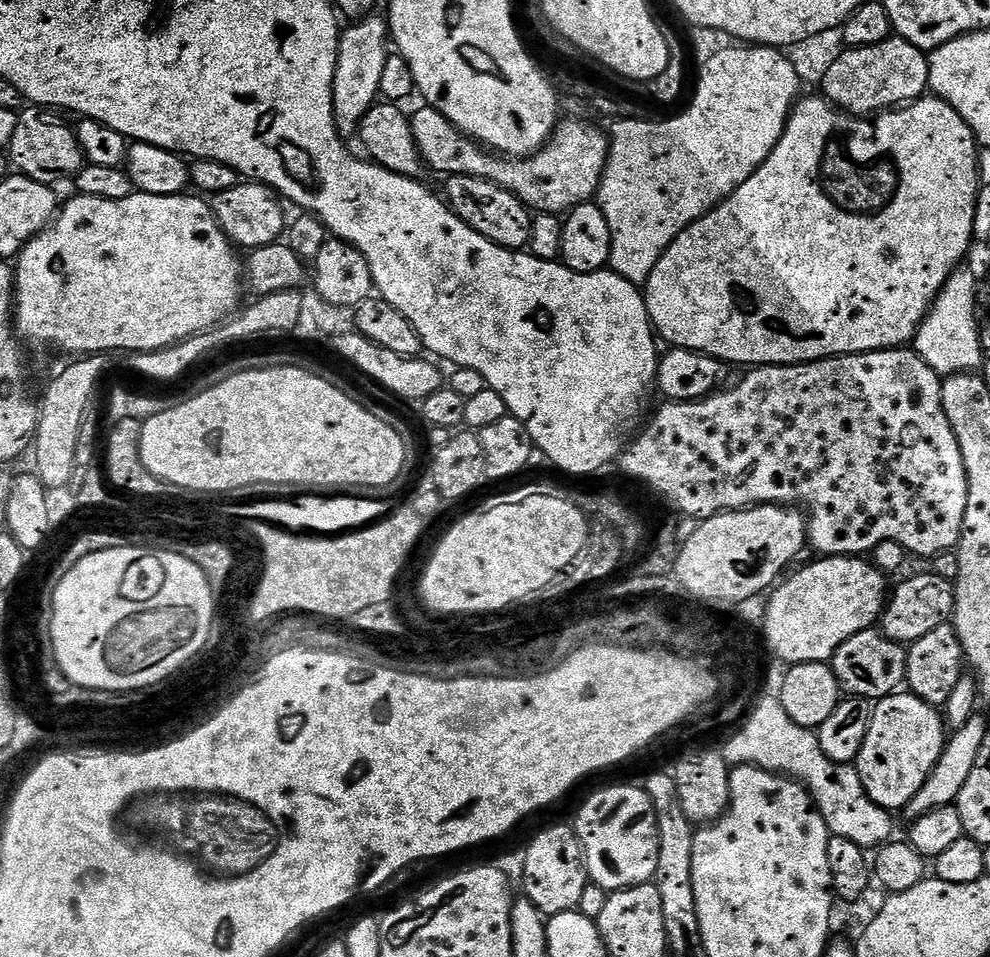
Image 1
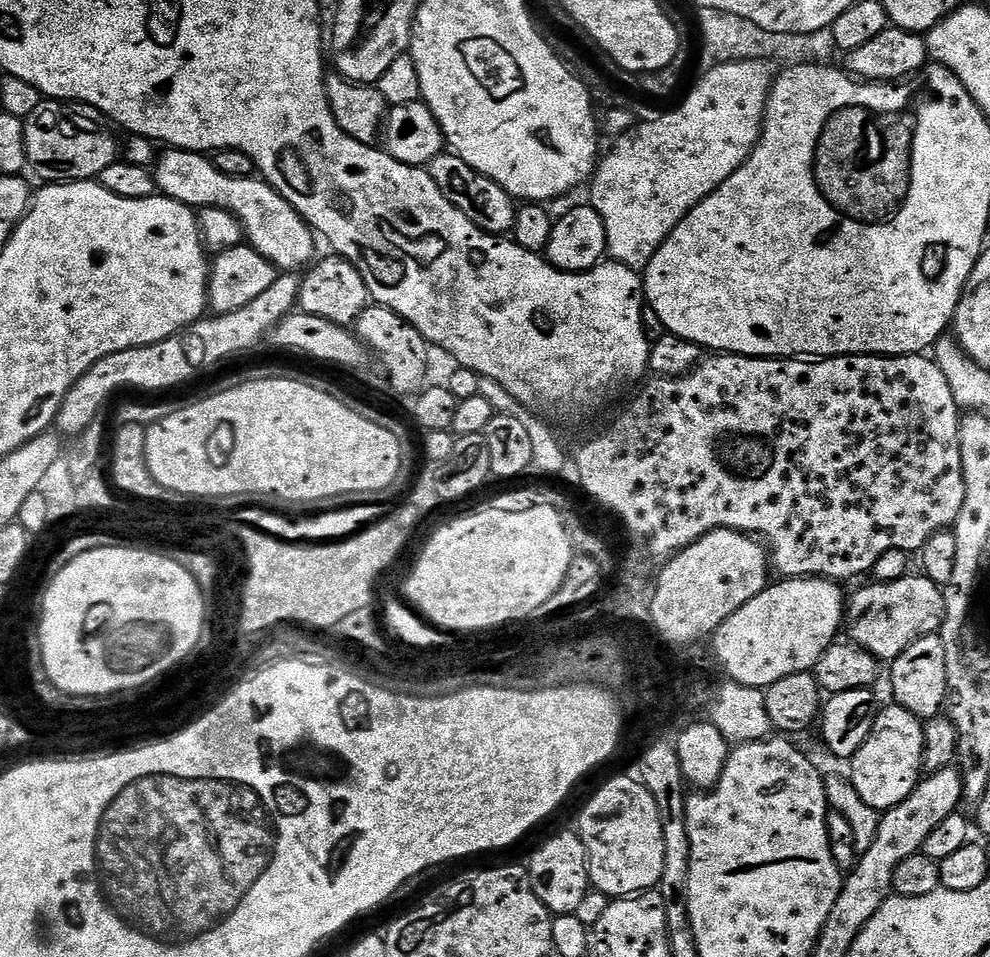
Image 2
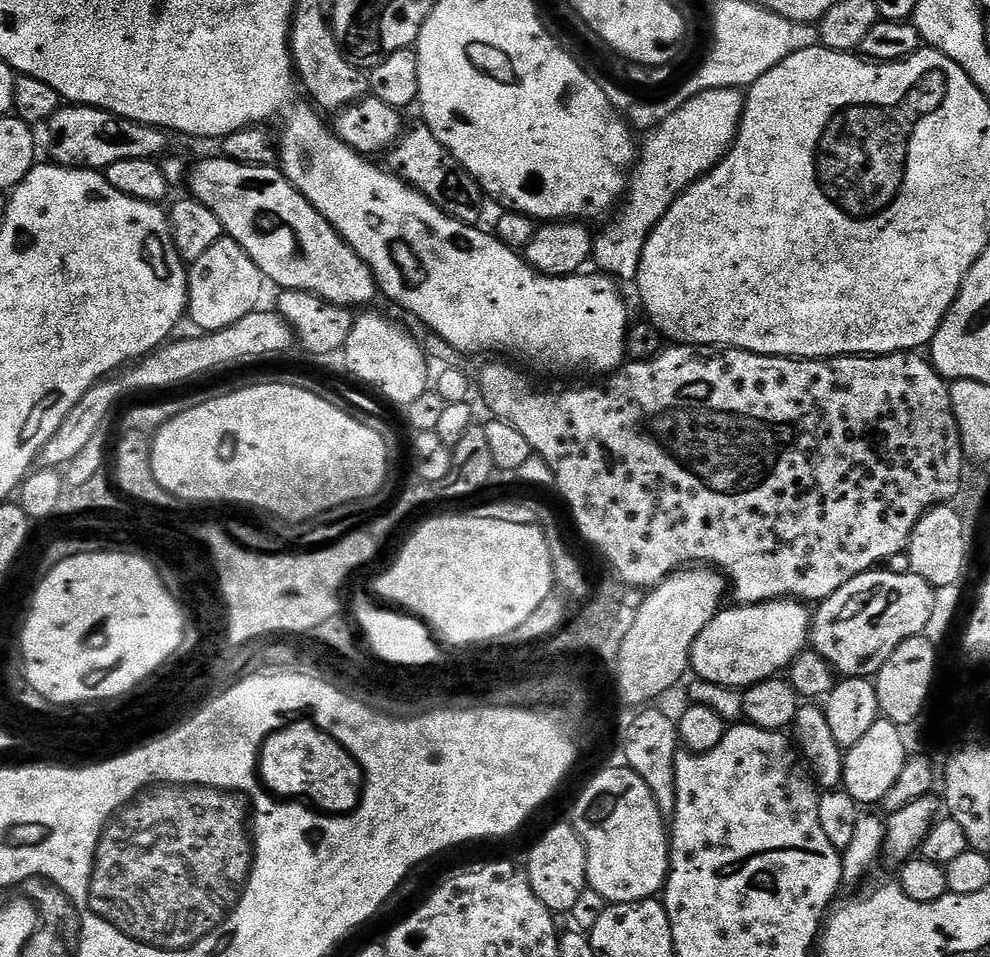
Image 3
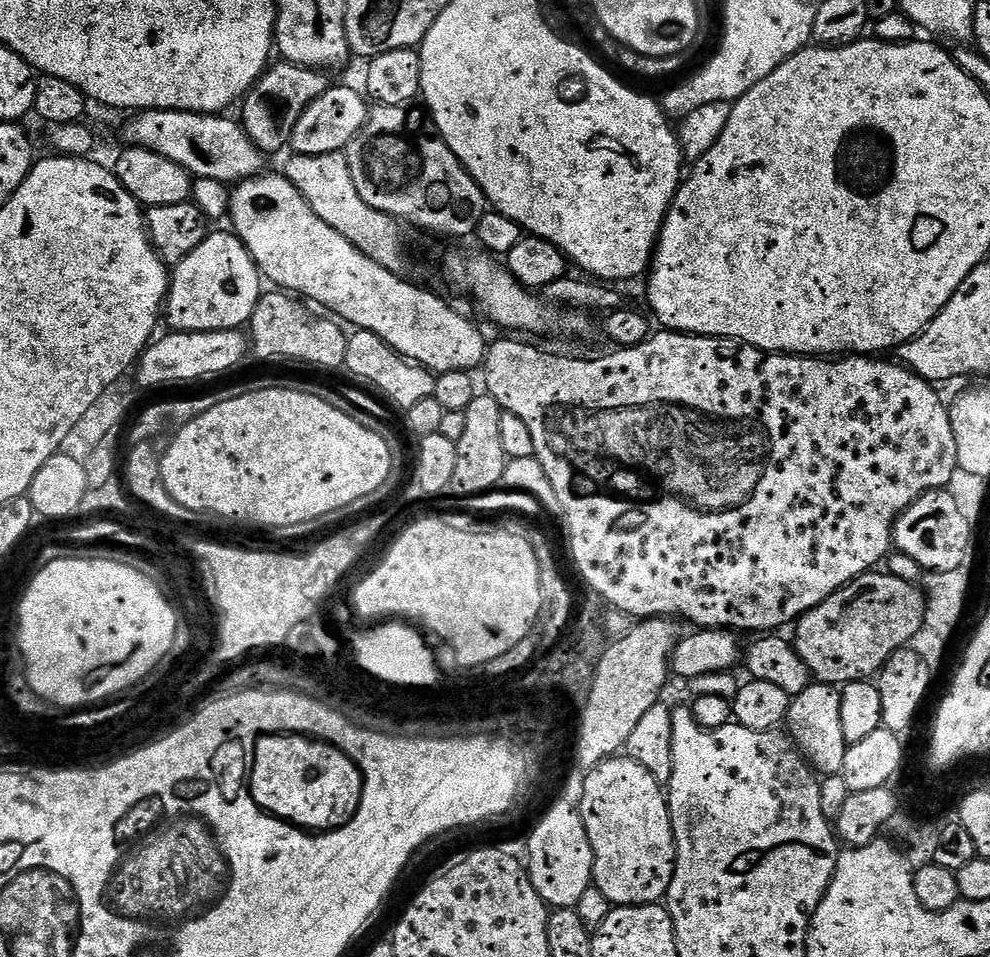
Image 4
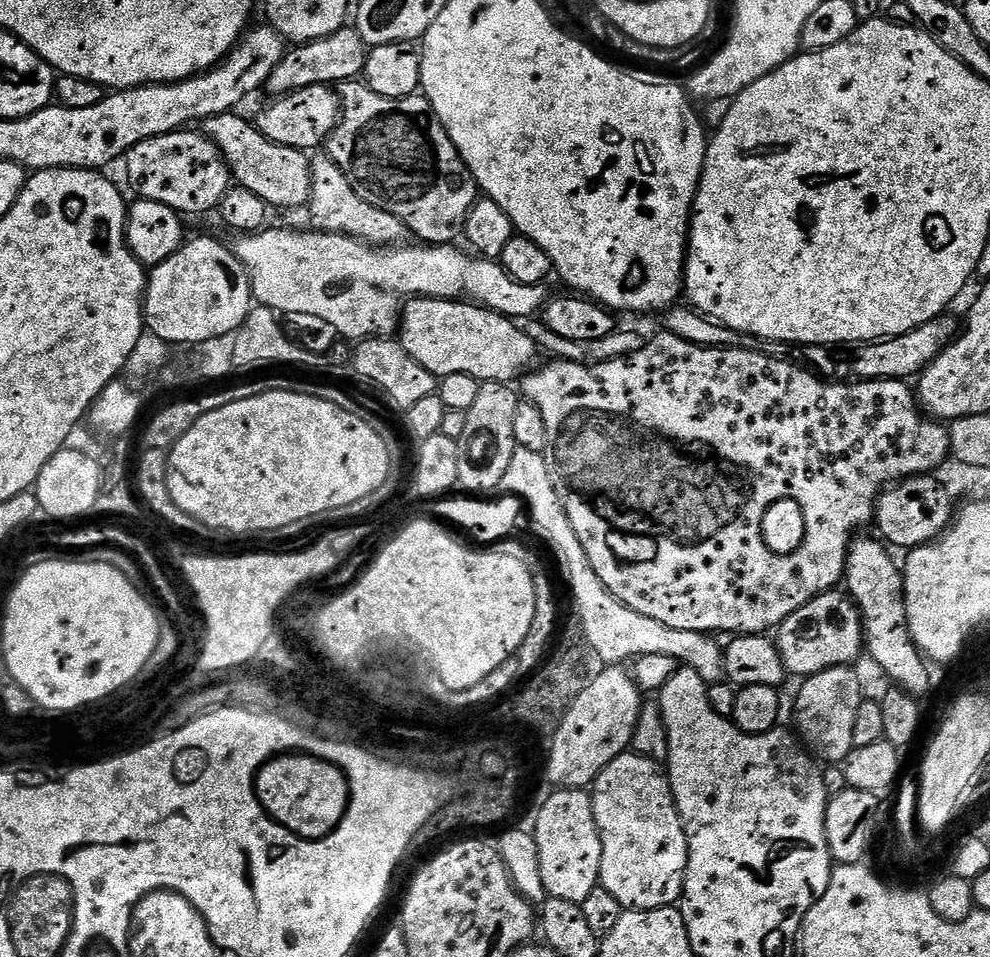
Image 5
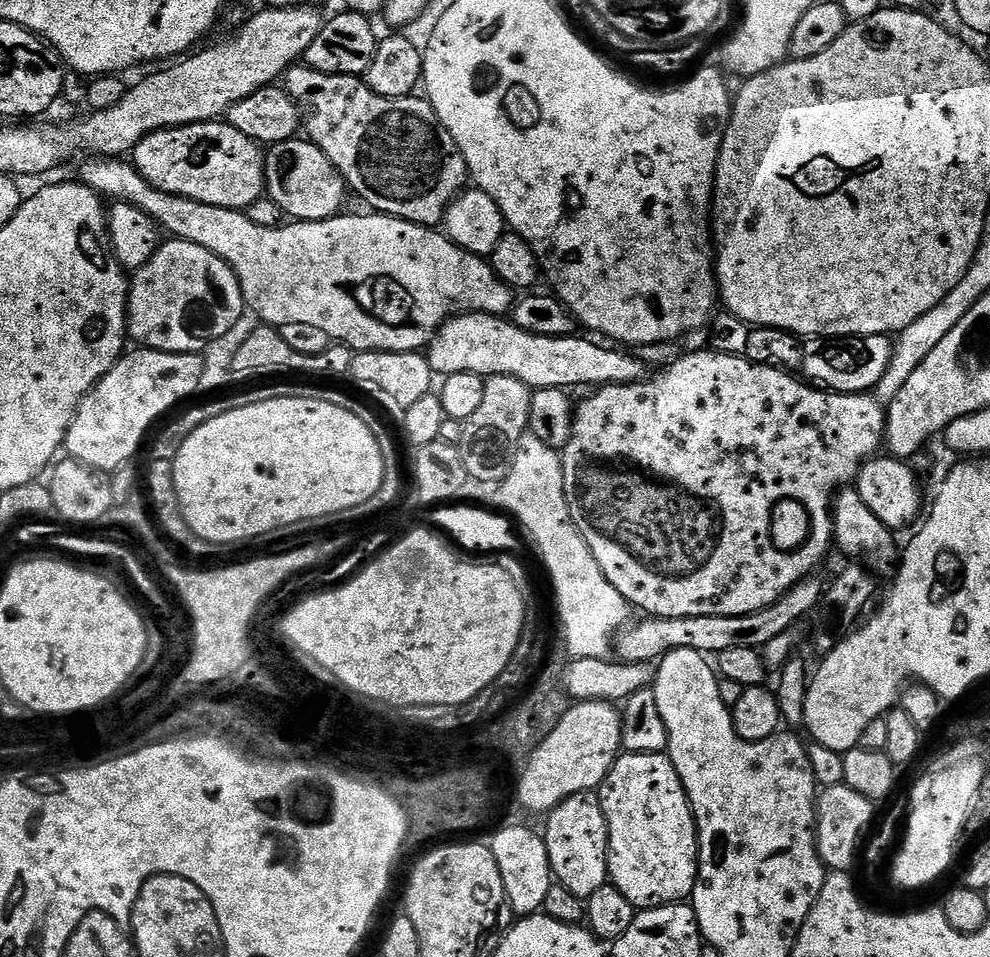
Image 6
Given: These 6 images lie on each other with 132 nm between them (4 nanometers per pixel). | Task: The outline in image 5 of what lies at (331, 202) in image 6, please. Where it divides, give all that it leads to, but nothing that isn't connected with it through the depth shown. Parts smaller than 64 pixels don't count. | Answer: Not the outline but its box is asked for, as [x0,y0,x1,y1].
[202,111,312,209]

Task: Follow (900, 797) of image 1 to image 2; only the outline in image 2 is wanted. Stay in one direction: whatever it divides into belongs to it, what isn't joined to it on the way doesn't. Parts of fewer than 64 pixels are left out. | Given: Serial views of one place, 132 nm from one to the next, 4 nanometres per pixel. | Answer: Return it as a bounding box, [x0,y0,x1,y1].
[850,702,924,810]

